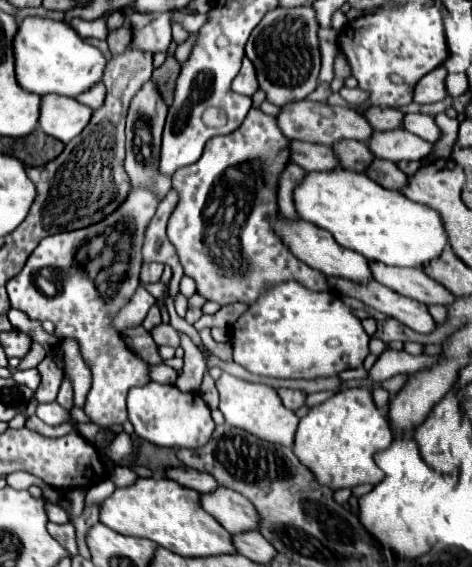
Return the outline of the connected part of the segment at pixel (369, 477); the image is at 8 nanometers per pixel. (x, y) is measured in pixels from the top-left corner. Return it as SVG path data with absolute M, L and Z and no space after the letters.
M370 390L336 392L326 402L310 408L300 420L294 454L316 474L320 484L334 490L354 488L358 484L378 484L382 480L382 470L374 464L372 456L386 448L392 438L390 424L374 404Z

